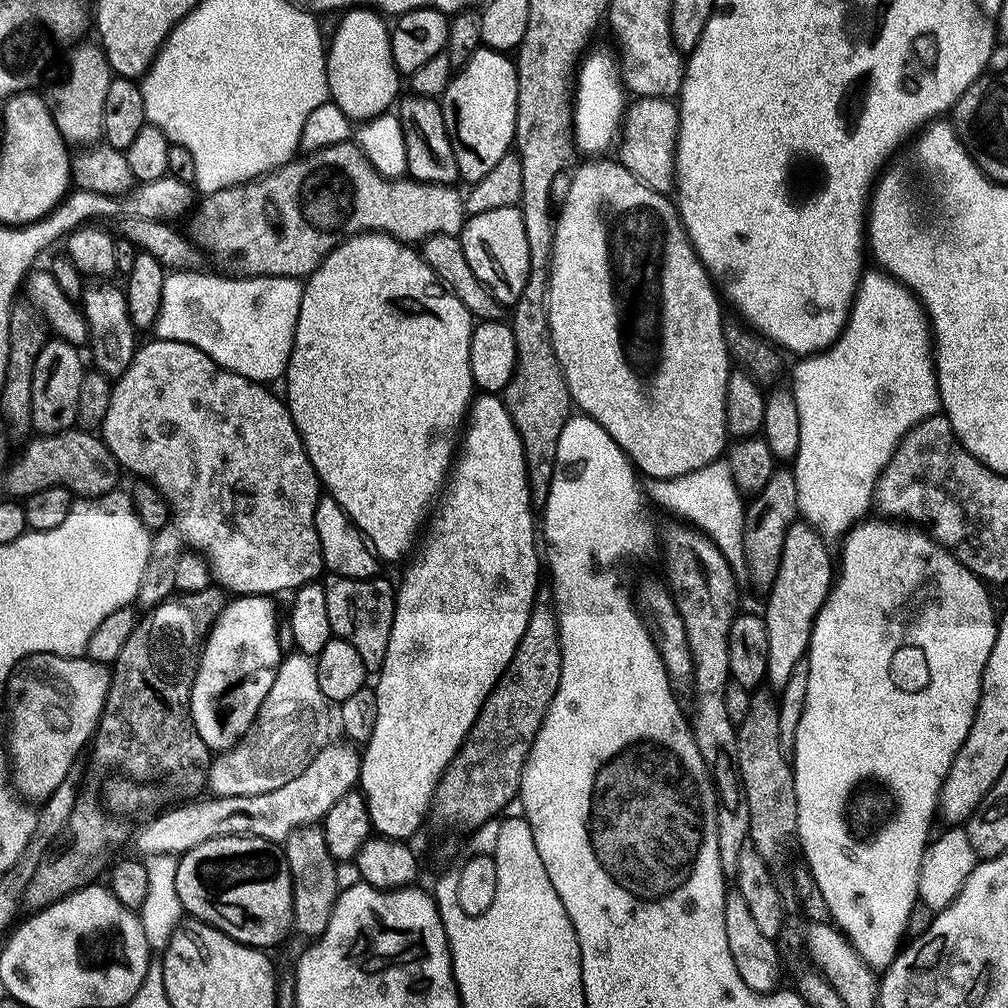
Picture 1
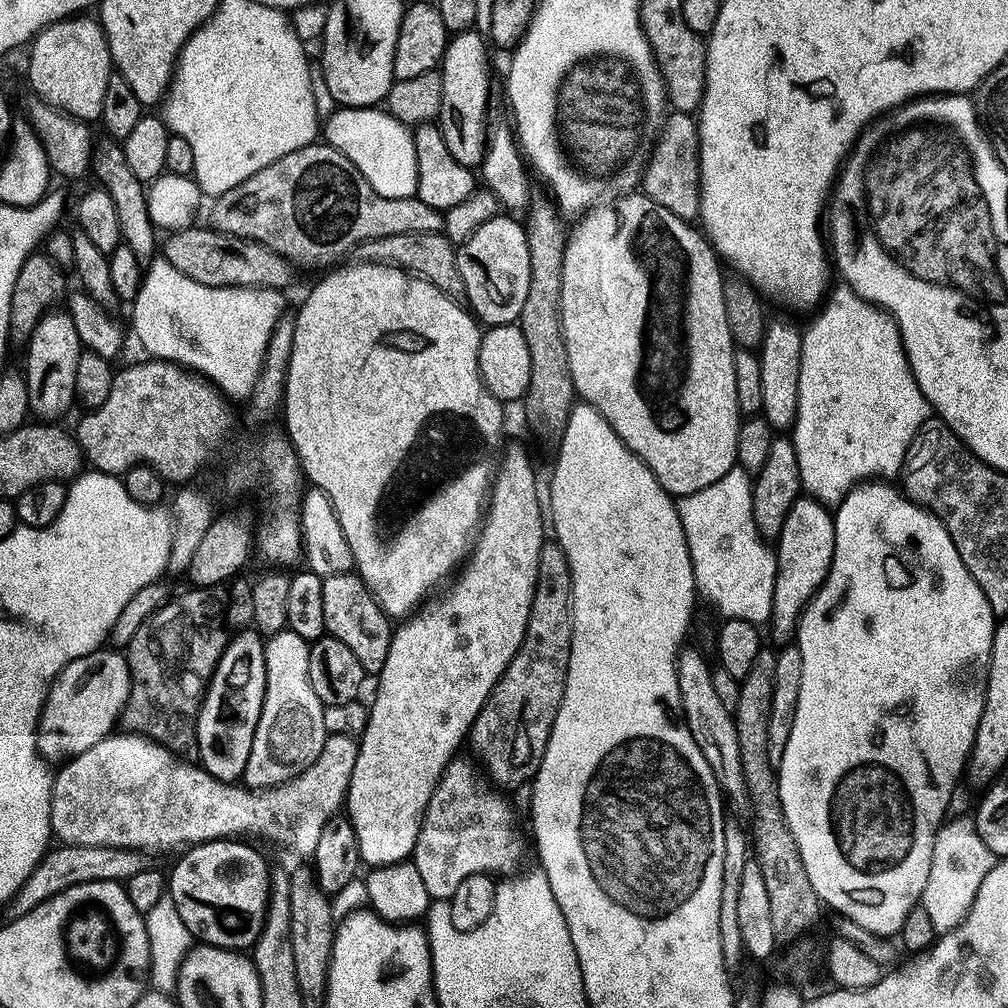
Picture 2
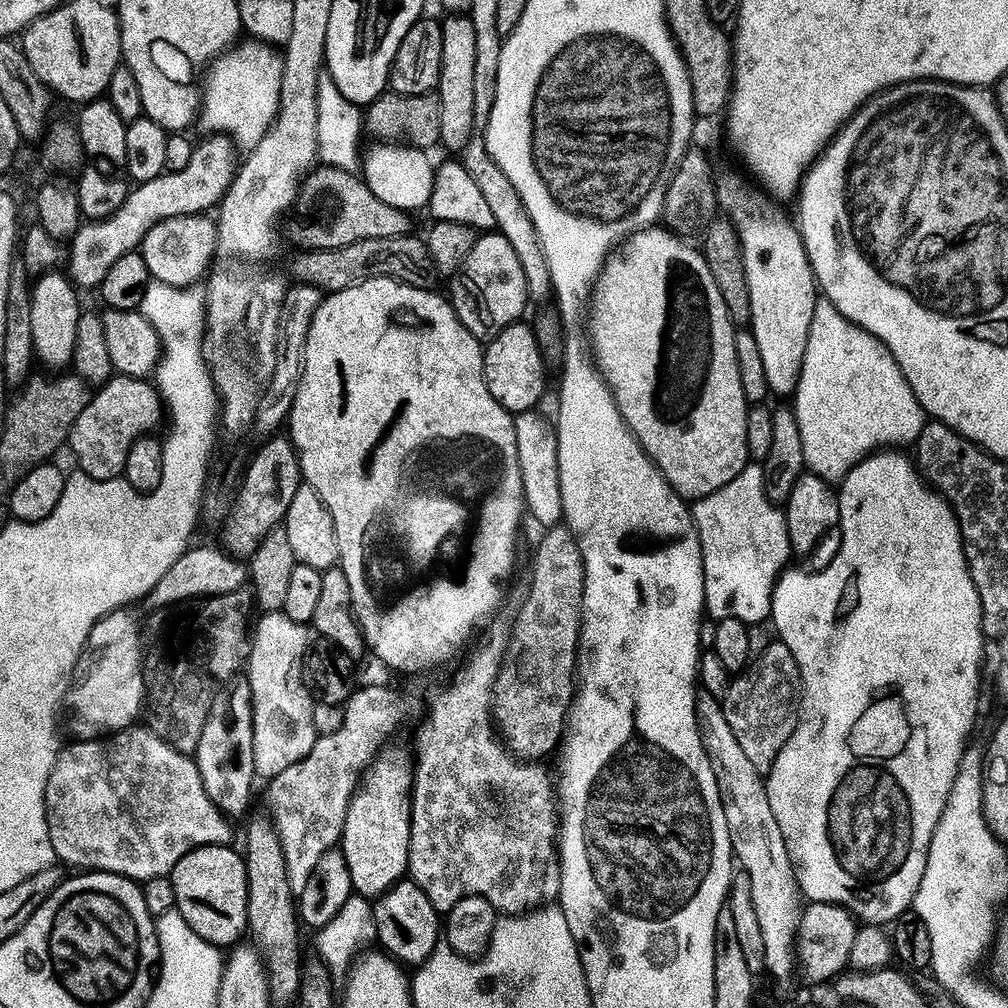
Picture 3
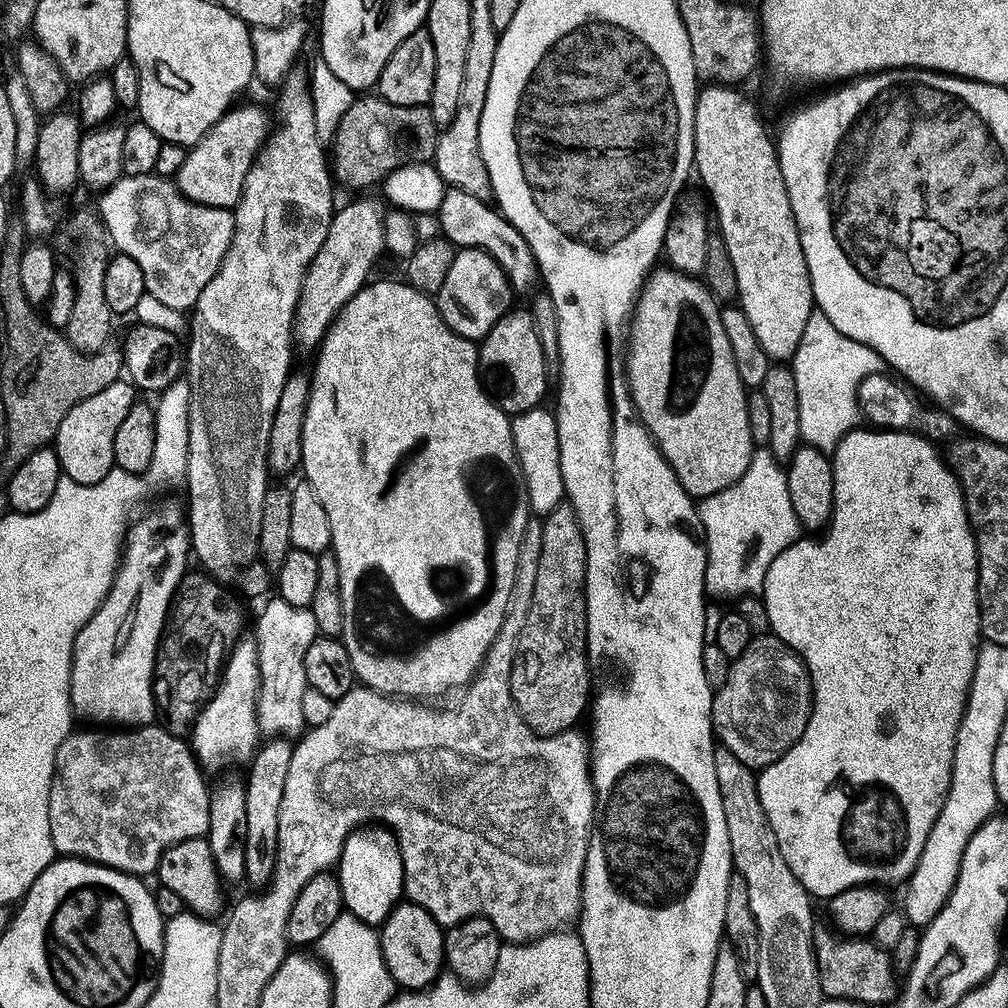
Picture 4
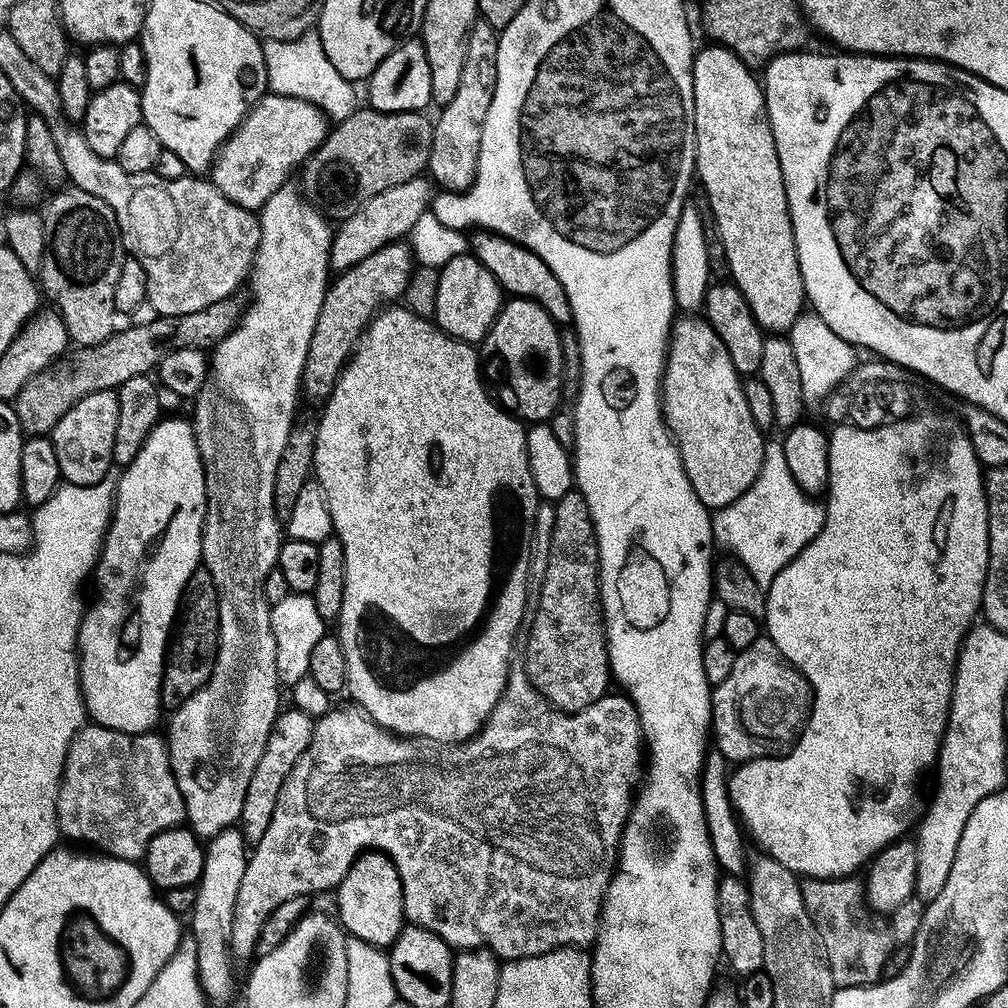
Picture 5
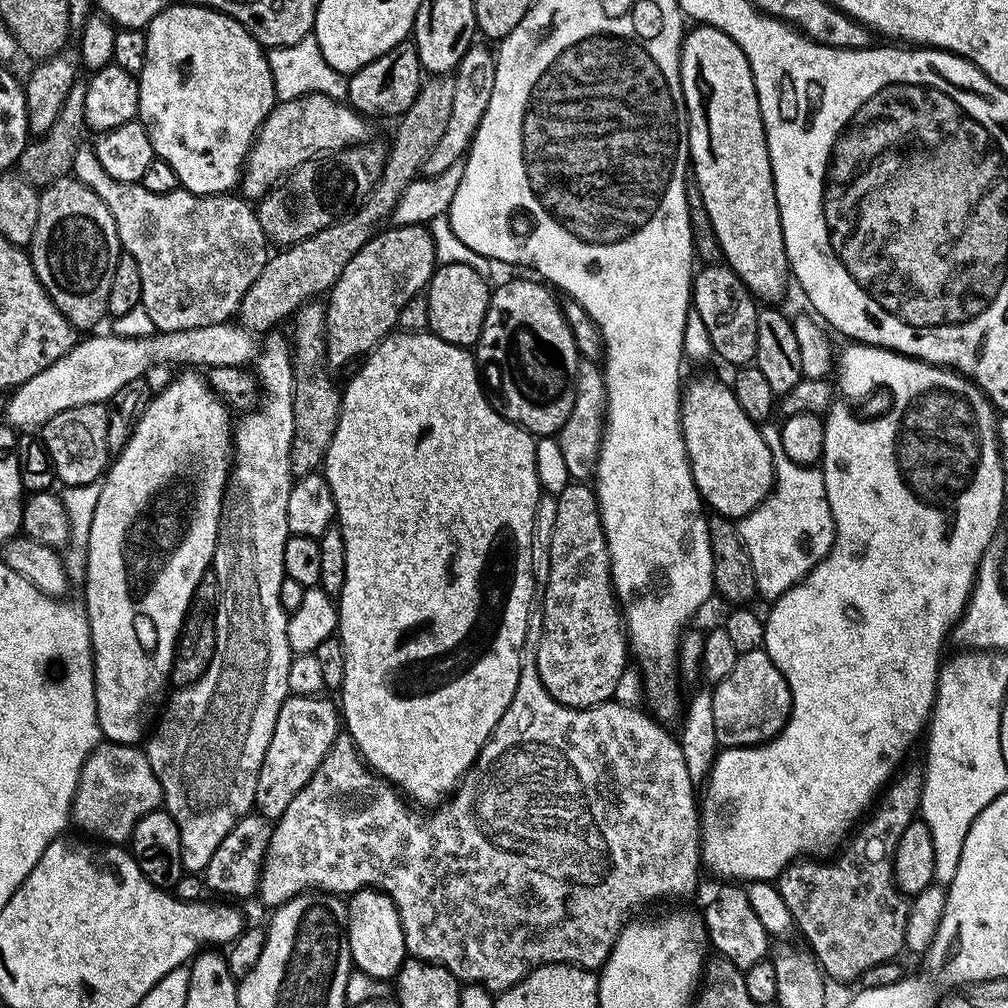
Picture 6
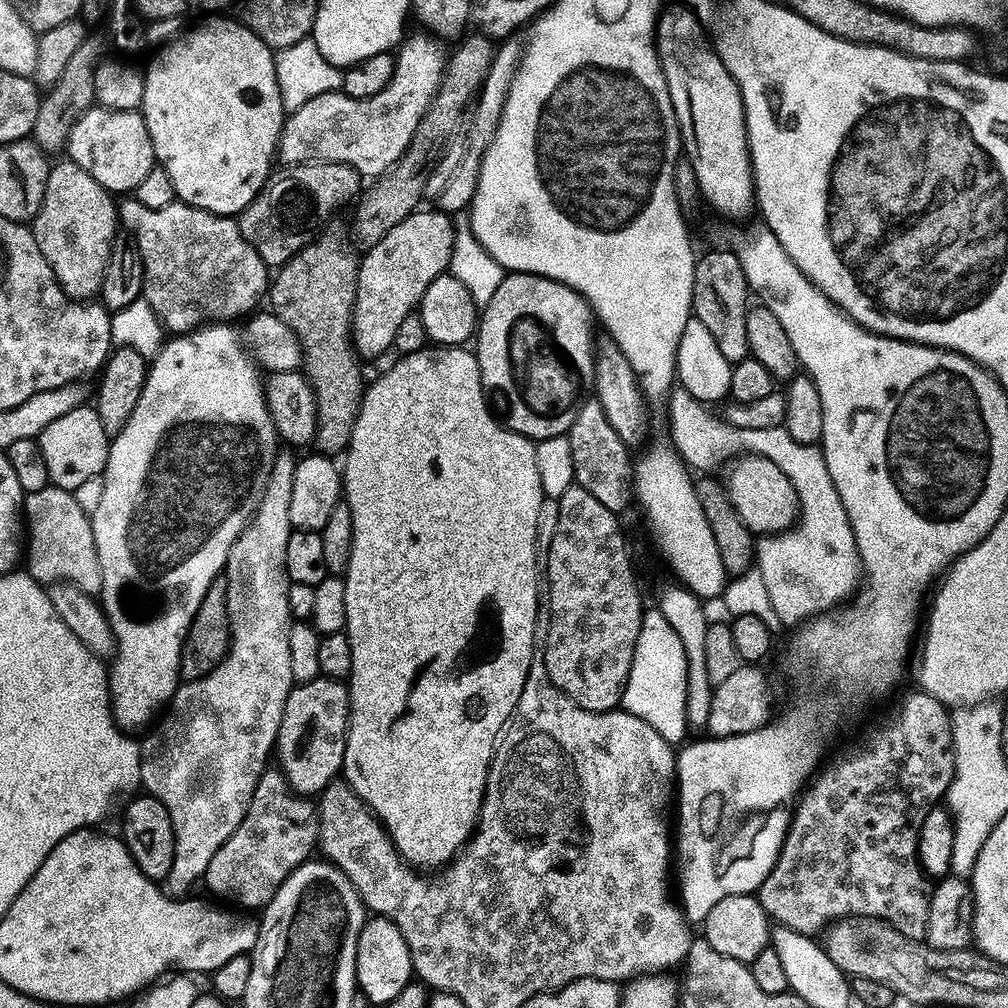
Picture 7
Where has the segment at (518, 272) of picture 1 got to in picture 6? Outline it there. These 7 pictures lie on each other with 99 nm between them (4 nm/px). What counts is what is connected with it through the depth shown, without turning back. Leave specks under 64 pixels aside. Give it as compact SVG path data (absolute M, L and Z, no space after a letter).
M440 264L428 281L426 295L429 302L428 328L438 338L459 348L471 349L480 341L482 326L486 322L488 303L492 292L485 273L465 264Z

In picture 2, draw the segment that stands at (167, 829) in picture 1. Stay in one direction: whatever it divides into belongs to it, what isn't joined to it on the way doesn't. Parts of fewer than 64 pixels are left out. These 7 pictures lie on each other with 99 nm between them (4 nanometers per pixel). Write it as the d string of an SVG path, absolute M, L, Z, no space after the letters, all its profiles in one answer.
M65 844L49 847L43 858L36 863L36 869L28 881L7 901L8 916L24 916L30 910L49 900L54 894L70 886L78 886L95 880L126 882L146 868L146 862L139 851L130 848L107 848L106 846L78 846Z

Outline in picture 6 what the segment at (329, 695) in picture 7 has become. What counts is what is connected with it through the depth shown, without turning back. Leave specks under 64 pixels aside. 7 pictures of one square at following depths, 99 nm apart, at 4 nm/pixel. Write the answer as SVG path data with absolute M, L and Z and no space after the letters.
M289 695L274 722L274 734L270 746L266 746L266 758L262 758L262 770L256 779L255 811L265 818L279 818L286 810L290 798L312 777L322 758L336 741L338 708L330 701L317 696Z

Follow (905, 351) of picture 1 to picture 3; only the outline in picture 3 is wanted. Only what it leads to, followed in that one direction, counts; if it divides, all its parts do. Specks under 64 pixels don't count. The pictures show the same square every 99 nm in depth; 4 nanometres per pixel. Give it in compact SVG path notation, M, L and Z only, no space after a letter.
M823 298L817 299L814 306L814 318L810 322L810 338L806 338L806 354L802 358L802 370L800 371L798 386L794 393L795 400L794 411L798 418L798 430L802 430L802 454L804 455L807 471L813 472L816 476L821 476L822 479L829 482L843 480L845 474L855 464L877 450L888 450L893 446L904 446L900 444L915 445L918 434L924 429L926 423L924 407L918 402L914 390L910 390L910 382L906 382L906 378L902 374L898 362L894 362L890 350L874 334L870 334L866 330L859 328L854 322L850 322L831 302Z

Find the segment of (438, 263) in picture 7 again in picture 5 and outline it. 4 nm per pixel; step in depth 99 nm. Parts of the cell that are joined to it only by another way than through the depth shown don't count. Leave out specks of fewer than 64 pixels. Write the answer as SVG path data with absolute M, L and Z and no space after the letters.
M397 242L374 250L374 254L362 258L362 262L339 273L329 283L318 322L314 322L314 334L310 334L310 346L306 350L306 362L300 375L300 391L305 397L308 395L312 400L327 401L364 329L377 312L403 297L413 269L411 247L407 243Z

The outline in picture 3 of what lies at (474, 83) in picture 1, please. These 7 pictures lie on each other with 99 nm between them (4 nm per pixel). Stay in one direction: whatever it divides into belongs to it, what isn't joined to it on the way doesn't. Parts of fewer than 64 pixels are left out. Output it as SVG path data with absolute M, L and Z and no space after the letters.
M448 14L440 25L442 30L442 70L438 95L442 106L440 144L462 150L477 127L474 114L474 26L471 15Z

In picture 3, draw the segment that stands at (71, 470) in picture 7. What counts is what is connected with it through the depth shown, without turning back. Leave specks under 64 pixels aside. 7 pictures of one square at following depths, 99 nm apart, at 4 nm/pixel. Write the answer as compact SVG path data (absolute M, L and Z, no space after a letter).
M113 375L111 380L99 385L91 393L89 404L78 414L77 420L69 430L66 444L68 448L72 447L72 452L76 455L75 467L95 480L117 479L124 471L129 446L138 437L153 431L152 427L160 420L160 412L162 416L162 401L155 383L139 376Z

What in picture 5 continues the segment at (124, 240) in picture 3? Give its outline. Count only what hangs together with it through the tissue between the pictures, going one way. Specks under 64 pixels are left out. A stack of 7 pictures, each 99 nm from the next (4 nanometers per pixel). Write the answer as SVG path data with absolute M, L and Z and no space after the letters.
M265 94L248 109L243 122L221 144L220 151L216 153L216 159L213 160L210 169L210 183L223 196L230 198L230 202L242 206L247 212L256 212L263 208L264 203L288 182L288 175L295 168L297 171L297 168L316 151L316 147L324 141L329 131L330 124L324 113L310 102L302 98Z

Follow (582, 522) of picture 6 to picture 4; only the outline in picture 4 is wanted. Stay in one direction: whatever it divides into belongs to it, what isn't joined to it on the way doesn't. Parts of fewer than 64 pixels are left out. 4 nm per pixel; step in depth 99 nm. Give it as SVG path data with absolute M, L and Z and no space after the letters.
M562 502L542 520L542 554L538 558L538 575L534 581L534 598L530 614L516 643L516 657L510 674L510 694L530 730L540 736L553 736L577 727L580 715L590 708L593 695L592 674L588 671L588 615L586 614L586 542L571 504Z

